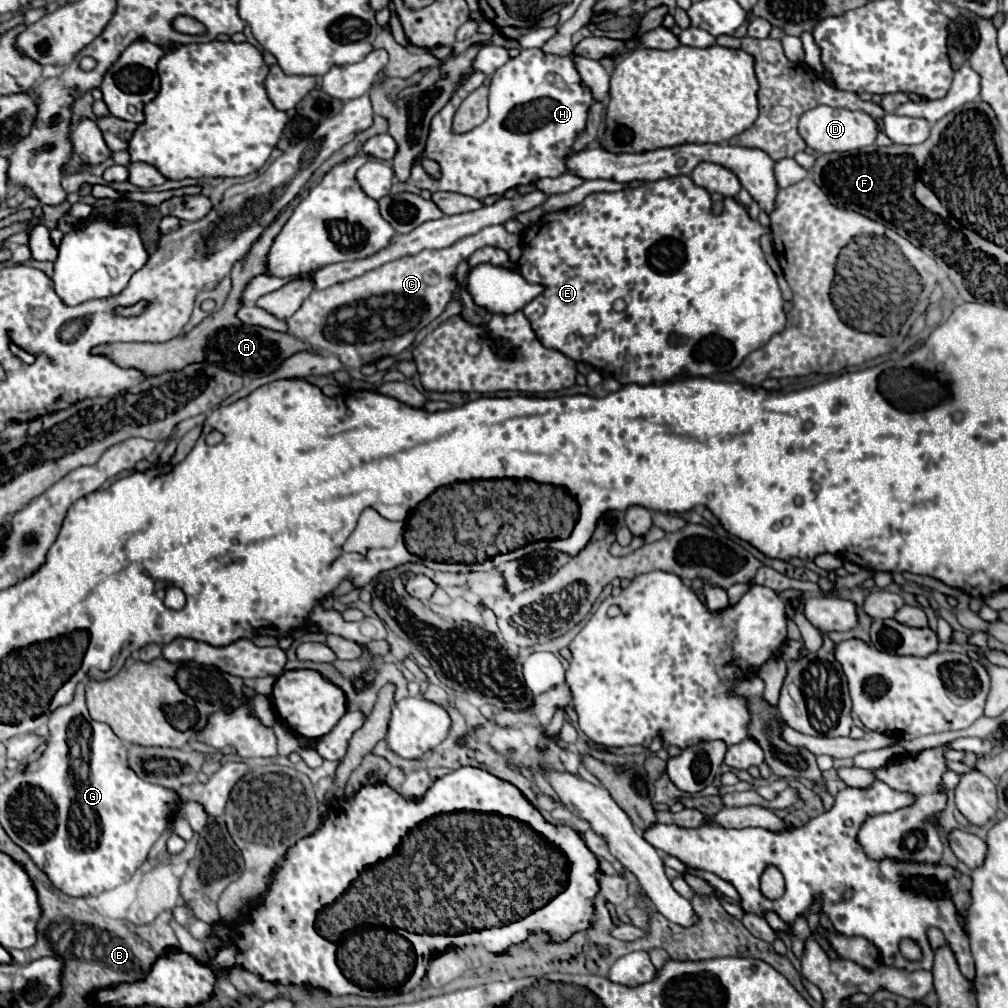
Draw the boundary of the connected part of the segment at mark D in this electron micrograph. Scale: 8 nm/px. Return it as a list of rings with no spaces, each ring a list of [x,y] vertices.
[[[816,106],[800,116],[798,134],[806,142],[808,148],[814,152],[844,152],[844,150],[858,150],[864,146],[874,144],[876,140],[876,120],[864,112],[852,112],[846,108],[830,108],[830,106]]]

